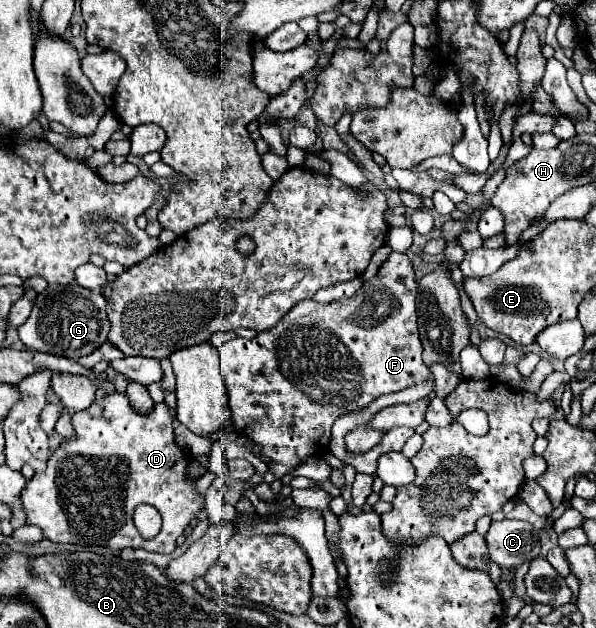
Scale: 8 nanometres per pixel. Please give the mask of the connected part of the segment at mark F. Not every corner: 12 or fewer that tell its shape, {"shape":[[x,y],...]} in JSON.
{"shape":[[406,255],[222,345],[234,431],[284,477],[434,379]]}

